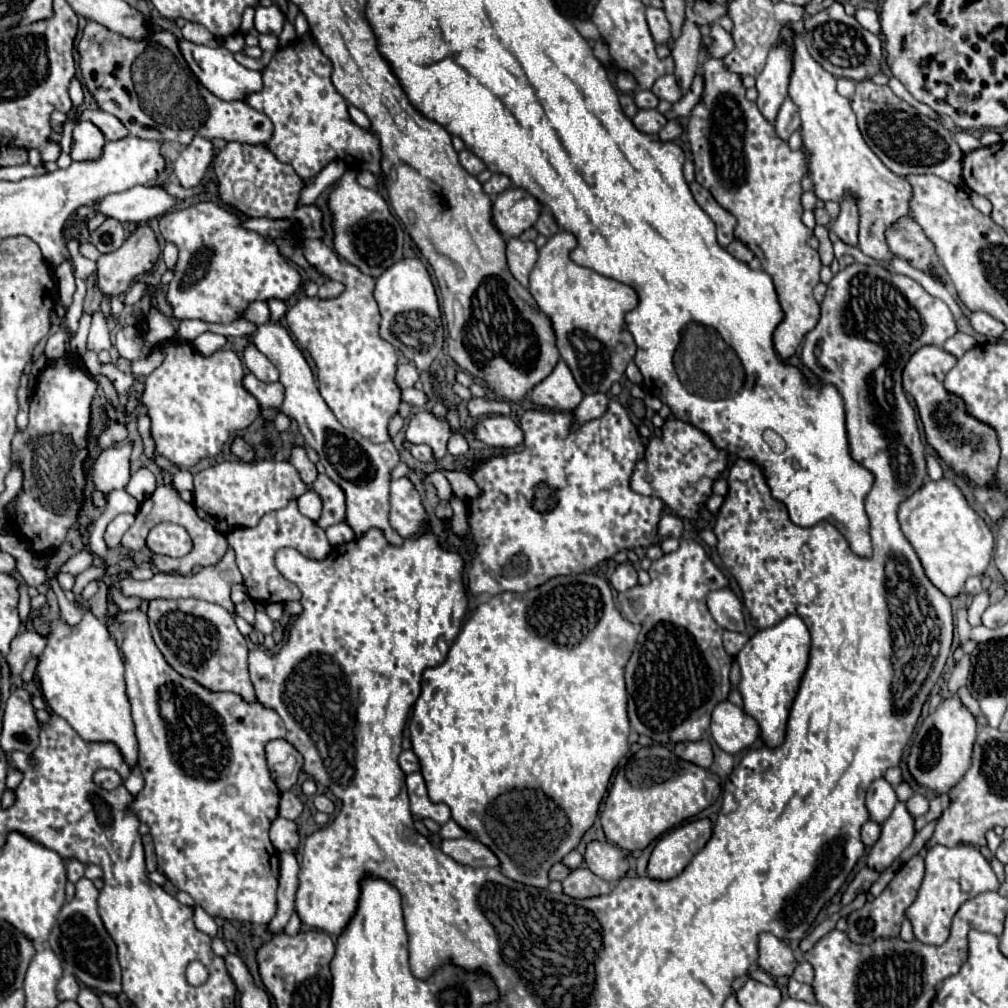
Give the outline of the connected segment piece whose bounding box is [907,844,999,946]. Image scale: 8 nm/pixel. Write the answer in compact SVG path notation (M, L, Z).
M957 844L953 848L947 846L931 848L925 856L925 878L919 888L919 896L907 910L907 918L913 924L915 938L933 946L943 944L949 938L951 920L959 910L959 906L981 892L997 888L999 880L995 872L991 870L987 858L975 846Z

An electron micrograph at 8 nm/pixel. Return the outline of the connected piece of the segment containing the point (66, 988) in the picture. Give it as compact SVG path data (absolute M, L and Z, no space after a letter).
M63 976L57 984L57 998L63 1000L77 1000L77 994L81 990L81 984L73 976Z

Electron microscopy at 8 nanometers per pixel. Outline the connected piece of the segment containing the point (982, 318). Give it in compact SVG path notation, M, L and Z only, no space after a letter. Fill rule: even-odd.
M973 312L971 324L983 336L1001 336L1005 332L1005 324L997 322L997 318L993 318L991 314L985 314L985 312Z

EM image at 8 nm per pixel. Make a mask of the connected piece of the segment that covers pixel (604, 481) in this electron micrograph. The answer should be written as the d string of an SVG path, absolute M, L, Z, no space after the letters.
M611 400L607 412L601 418L583 422L577 430L573 428L573 414L571 412L557 412L557 410L527 410L523 414L521 420L523 432L525 432L525 448L519 452L511 452L505 456L495 456L487 462L473 462L473 460L465 460L465 466L469 470L475 470L473 480L479 484L481 488L481 496L469 500L469 524L473 528L473 540L477 544L477 550L471 556L471 562L467 566L467 578L469 578L469 590L473 594L479 592L489 592L489 594L501 594L501 592L527 592L543 582L547 582L553 576L561 576L561 574L581 574L591 570L593 566L597 566L603 560L613 558L617 552L621 550L631 550L637 546L651 546L657 542L657 524L661 520L663 514L663 502L659 498L653 496L641 496L635 494L629 486L629 478L633 476L633 466L637 464L637 460L641 460L645 456L645 446L641 442L641 438L637 436L637 428L631 422L627 410Z

